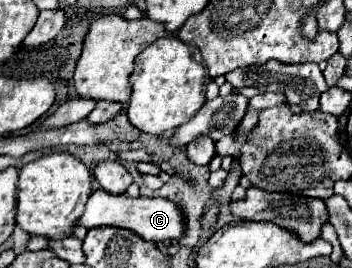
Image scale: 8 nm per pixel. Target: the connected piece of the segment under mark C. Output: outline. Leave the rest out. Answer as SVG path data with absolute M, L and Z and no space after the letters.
M94 191L86 203L86 211L80 217L80 225L92 229L100 225L112 225L136 231L146 241L174 241L180 239L186 231L186 217L176 201L164 197L128 197L128 195L112 195L108 191Z

